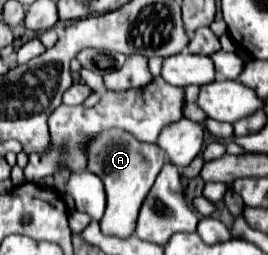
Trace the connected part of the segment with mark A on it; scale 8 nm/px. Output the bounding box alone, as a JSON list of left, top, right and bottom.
[85,128,167,238]

